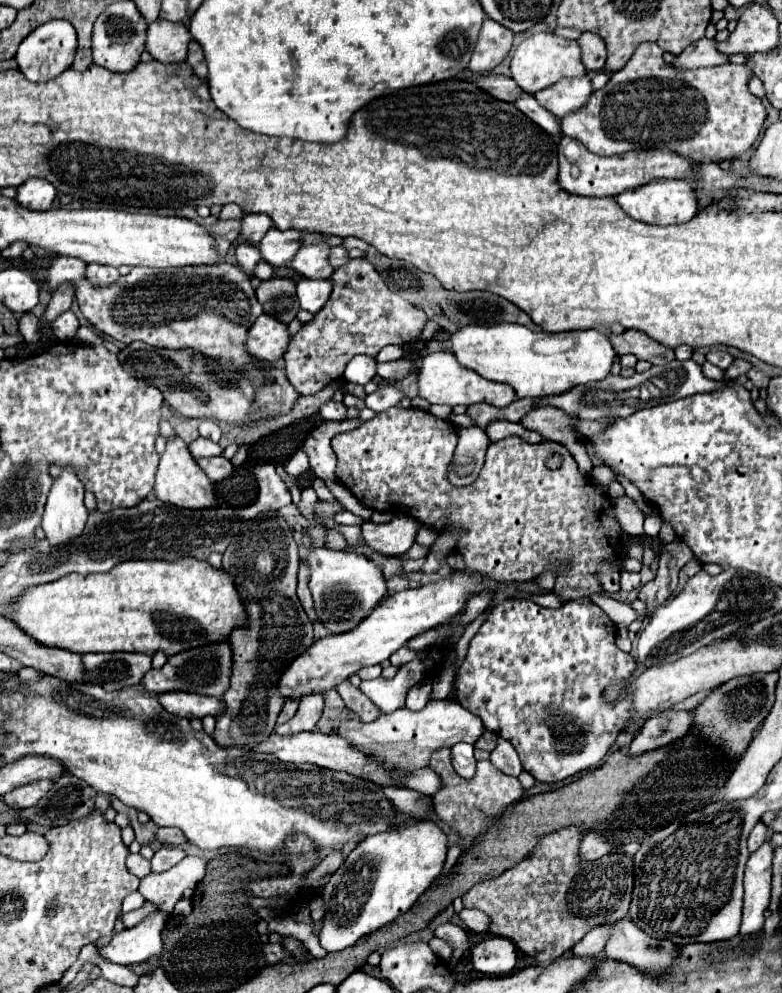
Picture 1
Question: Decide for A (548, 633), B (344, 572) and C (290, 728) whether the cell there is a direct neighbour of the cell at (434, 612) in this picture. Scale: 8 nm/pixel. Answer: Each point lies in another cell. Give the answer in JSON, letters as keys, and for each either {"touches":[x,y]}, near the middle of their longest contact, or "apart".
{"A":"apart","B":{"touches":[363,619]},"C":{"touches":[310,694]}}

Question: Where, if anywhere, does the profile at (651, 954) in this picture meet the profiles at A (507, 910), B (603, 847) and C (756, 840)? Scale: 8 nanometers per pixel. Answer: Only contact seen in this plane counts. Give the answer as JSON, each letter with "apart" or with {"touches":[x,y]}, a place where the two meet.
{"A":{"touches":[617,920]},"B":"apart","C":"apart"}

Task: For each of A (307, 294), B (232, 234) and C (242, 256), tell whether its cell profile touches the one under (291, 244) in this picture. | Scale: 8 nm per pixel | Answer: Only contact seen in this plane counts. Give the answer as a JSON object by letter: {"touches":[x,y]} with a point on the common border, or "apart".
{"A":"apart","B":"apart","C":{"touches":[259,251]}}

